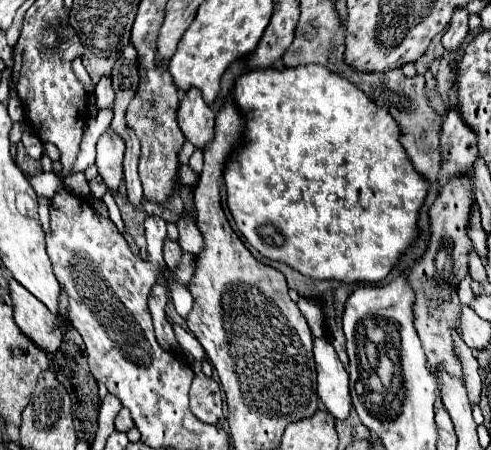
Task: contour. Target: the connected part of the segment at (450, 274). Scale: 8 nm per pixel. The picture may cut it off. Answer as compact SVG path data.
M454 179L454 183L446 183L440 191L438 199L430 207L430 241L426 253L414 263L408 273L408 283L416 291L414 305L414 325L420 335L420 341L426 351L426 359L430 369L436 373L438 367L450 371L456 379L462 381L460 361L452 351L452 329L458 329L458 311L460 301L456 295L456 287L462 275L468 273L468 253L472 251L470 239L466 235L466 215L470 215L470 201L474 201L474 185L472 179Z

